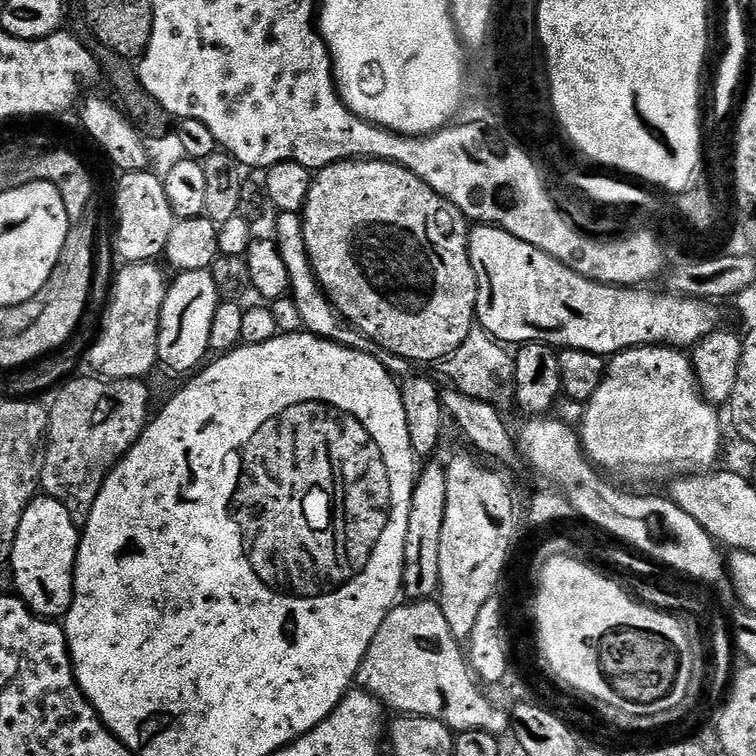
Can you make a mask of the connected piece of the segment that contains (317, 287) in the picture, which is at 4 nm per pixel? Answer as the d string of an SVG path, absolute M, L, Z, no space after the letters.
M282 212L275 218L277 219L275 241L276 245L280 247L282 262L286 262L290 299L298 306L298 315L301 316L304 323L303 331L311 332L313 336L321 336L324 340L333 340L335 344L341 344L359 352L372 352L374 348L372 340L366 334L359 332L332 305L332 301L324 293L324 288L314 272L314 266L310 262L310 254L306 248L303 219L295 212Z

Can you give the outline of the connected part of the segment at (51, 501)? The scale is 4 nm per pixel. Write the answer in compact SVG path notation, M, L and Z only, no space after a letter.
M37 495L23 512L9 565L17 595L36 616L58 620L67 615L73 602L73 578L80 537L79 527L70 518L66 506L52 496Z

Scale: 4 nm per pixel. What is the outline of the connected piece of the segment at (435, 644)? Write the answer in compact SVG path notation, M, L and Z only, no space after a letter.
M432 600L400 602L390 610L390 614L386 614L382 626L378 626L378 634L374 634L374 642L370 642L370 650L366 650L366 658L362 658L362 666L358 670L355 683L391 711L393 708L396 714L423 716L425 720L441 720L456 734L470 730L486 730L490 734L503 737L504 731L507 733L510 728L509 713L495 708L480 693L481 685L466 659L461 641L456 640L450 632L450 625L446 622L439 603Z

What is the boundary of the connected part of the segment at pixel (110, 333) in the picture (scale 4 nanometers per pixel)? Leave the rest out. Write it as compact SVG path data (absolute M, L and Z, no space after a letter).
M145 262L143 264L125 263L124 269L117 271L114 283L110 289L110 299L102 313L102 323L98 335L93 339L86 360L92 363L91 371L97 377L110 380L138 380L147 377L152 367L157 367L160 351L158 350L158 334L160 333L160 315L164 299L168 293L169 281L164 280L164 272L159 263Z

